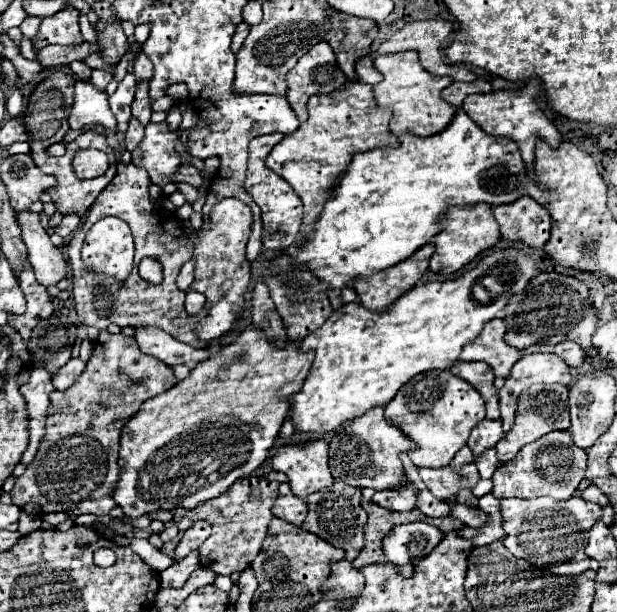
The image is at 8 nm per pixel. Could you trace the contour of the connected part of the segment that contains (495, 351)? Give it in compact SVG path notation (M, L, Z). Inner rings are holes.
M492 319L490 323L486 323L486 331L482 331L482 335L478 335L478 339L474 339L474 343L468 343L462 349L460 361L466 361L466 363L484 361L494 369L494 373L498 377L508 377L514 363L518 359L522 359L522 355L538 353L538 345L528 347L524 351L518 351L518 349L506 345L502 341L504 333L506 333L504 319Z

